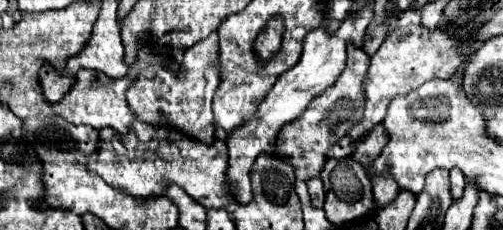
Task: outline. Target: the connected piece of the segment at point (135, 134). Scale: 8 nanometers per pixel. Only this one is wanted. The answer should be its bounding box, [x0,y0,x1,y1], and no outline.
[89,121,233,211]

